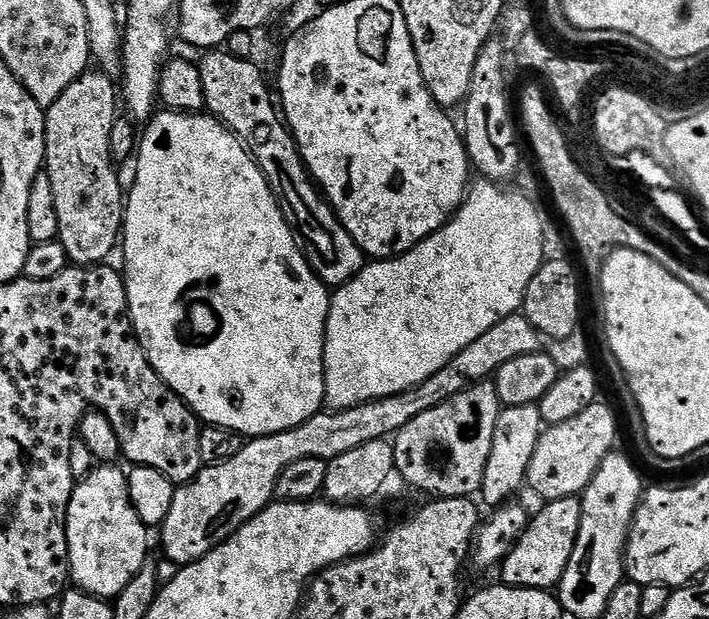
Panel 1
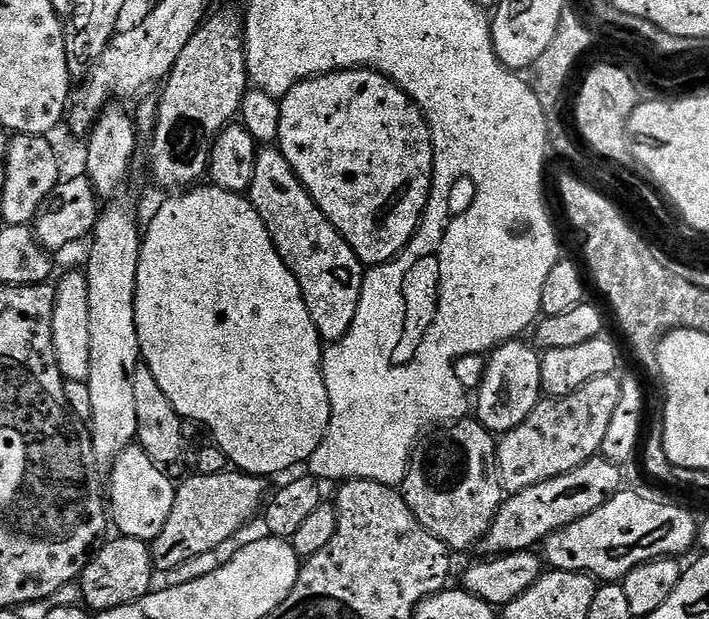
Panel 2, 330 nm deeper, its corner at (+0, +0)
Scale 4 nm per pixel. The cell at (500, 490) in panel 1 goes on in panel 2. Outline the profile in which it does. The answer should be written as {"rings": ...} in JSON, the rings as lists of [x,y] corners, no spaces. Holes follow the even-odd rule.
{"rings":[[[509,342],[501,344],[487,357],[488,365],[484,381],[480,384],[474,396],[474,416],[483,428],[493,434],[503,434],[514,430],[536,408],[542,399],[540,391],[540,356],[535,347],[520,344],[524,342]]]}

